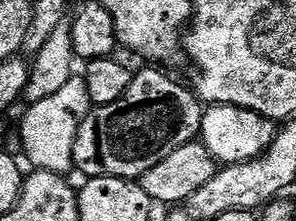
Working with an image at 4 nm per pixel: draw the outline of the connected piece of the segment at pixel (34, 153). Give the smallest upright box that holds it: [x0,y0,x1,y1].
[22,74,92,176]

